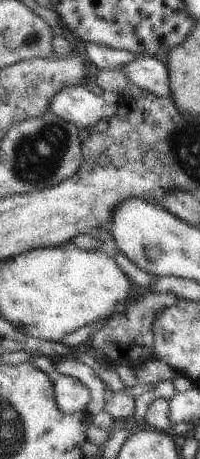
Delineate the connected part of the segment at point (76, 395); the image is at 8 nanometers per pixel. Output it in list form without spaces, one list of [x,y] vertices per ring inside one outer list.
[[[58,374],[53,376],[55,400],[57,406],[65,414],[75,414],[86,411],[88,402],[91,401],[90,390],[75,377]]]

